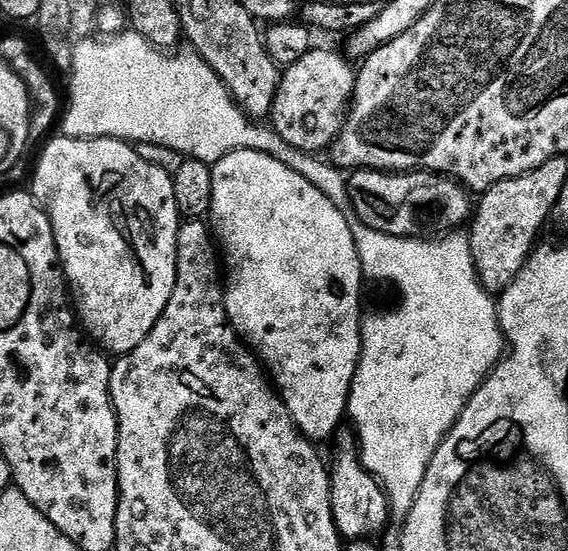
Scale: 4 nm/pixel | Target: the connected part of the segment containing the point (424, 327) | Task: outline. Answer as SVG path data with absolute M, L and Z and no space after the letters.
M123 31L114 36L102 35L97 39L79 41L73 46L74 58L68 72L68 78L70 78L70 106L67 109L65 106L64 116L60 121L60 129L62 125L61 132L65 136L117 137L120 141L131 143L143 141L146 145L159 145L162 149L171 149L172 152L179 153L179 158L192 161L205 161L207 163L218 161L224 155L228 155L232 151L240 151L241 149L251 149L252 151L267 153L270 157L275 157L280 163L284 163L292 171L304 175L304 179L308 179L308 183L312 183L312 187L316 187L316 191L320 191L320 195L332 199L332 203L337 209L345 211L346 218L348 219L348 227L352 231L352 239L356 243L356 251L362 264L363 274L369 280L371 277L374 281L387 281L388 284L395 285L398 288L398 293L402 296L402 302L395 309L386 309L383 313L372 314L371 317L369 314L363 320L362 354L358 360L356 375L352 379L350 398L346 407L348 410L348 421L351 421L358 428L358 433L356 432L356 452L362 459L362 466L382 484L382 490L386 493L386 500L390 503L391 518L395 522L398 520L398 523L405 522L407 515L412 511L412 503L416 503L416 495L420 491L420 483L424 483L424 475L428 471L428 463L432 459L432 455L436 455L440 443L450 434L450 428L456 423L456 419L464 411L466 404L470 402L470 396L479 389L483 379L502 360L504 350L507 348L506 339L502 335L502 328L498 322L498 307L495 298L482 286L478 278L478 272L472 259L472 247L470 246L469 236L465 232L455 231L439 236L437 239L397 237L396 235L388 235L384 231L376 231L372 227L368 227L362 222L360 215L356 215L356 211L350 208L350 196L348 195L348 187L346 186L348 180L347 174L329 160L326 160L327 162L321 161L323 159L321 156L305 153L288 143L284 143L284 139L280 139L280 135L276 135L273 128L267 127L262 123L255 123L251 118L247 117L237 103L235 103L230 93L227 92L226 86L222 84L216 73L204 63L201 55L193 51L185 51L186 53L175 52L171 55L169 52L150 45L140 34L133 31Z

